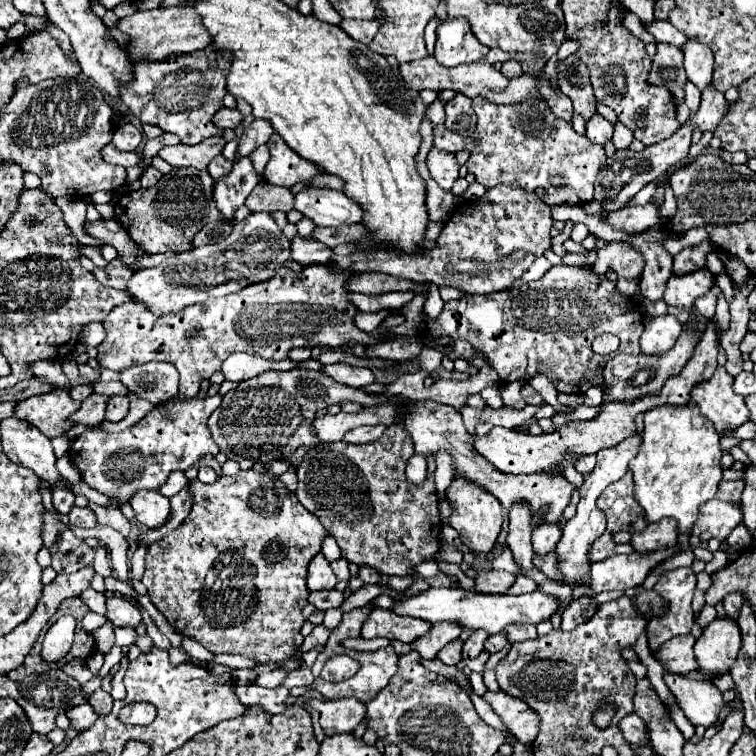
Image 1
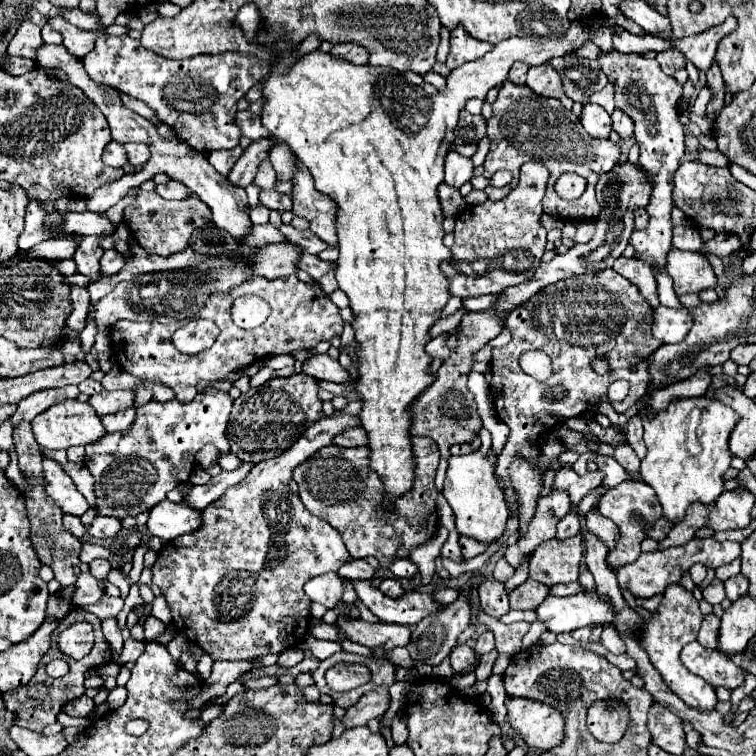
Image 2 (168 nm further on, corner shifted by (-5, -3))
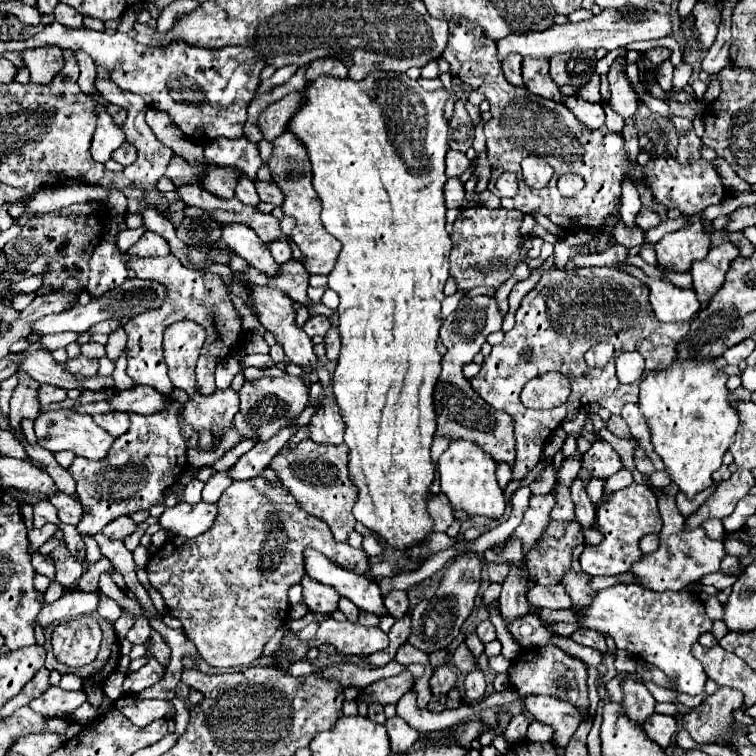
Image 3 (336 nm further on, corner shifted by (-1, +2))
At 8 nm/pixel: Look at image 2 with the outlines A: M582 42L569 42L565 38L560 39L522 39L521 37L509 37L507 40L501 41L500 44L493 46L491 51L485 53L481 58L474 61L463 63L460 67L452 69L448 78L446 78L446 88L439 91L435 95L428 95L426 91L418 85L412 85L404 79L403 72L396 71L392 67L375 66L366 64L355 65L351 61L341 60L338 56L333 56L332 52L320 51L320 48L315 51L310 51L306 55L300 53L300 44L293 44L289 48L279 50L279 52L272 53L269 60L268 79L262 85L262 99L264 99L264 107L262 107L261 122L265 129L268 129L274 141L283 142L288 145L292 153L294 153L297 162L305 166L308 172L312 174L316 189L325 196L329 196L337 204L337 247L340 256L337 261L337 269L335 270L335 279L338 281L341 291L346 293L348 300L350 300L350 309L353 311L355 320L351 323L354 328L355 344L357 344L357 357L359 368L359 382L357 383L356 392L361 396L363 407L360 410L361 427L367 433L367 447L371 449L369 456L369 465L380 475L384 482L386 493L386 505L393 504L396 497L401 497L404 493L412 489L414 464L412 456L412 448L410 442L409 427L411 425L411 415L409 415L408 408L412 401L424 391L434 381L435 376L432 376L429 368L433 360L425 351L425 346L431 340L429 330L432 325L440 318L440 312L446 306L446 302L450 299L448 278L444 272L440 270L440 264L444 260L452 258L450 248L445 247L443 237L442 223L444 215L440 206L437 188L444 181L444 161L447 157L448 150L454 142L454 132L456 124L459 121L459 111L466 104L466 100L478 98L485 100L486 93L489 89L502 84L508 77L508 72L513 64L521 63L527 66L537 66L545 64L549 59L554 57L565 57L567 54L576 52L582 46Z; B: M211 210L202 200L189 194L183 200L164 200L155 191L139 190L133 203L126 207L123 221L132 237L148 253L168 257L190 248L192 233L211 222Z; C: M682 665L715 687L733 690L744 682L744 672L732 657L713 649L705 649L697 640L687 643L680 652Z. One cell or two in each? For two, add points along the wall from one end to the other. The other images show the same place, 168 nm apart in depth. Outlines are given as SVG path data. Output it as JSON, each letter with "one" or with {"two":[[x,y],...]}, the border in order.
{"A":"one","B":"one","C":"one"}

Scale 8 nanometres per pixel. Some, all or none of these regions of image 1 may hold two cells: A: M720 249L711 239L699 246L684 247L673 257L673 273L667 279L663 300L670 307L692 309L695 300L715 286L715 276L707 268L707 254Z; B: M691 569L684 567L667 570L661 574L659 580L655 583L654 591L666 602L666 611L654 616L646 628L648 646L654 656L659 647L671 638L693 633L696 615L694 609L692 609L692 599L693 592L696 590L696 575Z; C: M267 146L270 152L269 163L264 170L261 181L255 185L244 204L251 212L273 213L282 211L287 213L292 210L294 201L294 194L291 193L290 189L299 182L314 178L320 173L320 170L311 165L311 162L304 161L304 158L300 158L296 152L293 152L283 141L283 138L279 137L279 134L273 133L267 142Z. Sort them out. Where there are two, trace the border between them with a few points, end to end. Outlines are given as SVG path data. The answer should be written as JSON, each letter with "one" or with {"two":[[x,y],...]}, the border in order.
{"A":{"two":[[704,267],[693,269],[686,273],[673,273]]},"B":"one","C":{"two":[[261,180],[275,185],[289,189]]}}

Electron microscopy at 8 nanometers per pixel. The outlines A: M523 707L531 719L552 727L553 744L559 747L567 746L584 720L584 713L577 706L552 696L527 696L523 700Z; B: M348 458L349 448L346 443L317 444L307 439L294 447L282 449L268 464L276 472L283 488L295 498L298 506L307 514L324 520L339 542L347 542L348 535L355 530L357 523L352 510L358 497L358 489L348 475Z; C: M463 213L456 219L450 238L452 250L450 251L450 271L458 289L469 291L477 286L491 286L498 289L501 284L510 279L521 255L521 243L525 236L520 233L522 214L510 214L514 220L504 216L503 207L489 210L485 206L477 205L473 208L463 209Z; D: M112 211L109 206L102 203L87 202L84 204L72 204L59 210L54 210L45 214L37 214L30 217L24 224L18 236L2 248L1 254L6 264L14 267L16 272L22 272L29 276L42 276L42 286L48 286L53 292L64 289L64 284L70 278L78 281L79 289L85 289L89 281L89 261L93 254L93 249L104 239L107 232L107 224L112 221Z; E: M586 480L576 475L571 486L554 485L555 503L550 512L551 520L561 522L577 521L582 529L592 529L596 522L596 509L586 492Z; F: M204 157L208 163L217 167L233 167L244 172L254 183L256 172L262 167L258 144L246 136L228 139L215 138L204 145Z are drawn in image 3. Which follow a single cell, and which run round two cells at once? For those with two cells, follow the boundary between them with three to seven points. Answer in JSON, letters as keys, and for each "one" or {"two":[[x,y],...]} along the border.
{"A":"one","B":"one","C":"one","D":"one","E":{"two":[[569,487],[570,496],[574,504],[575,520]]},"F":"one"}

